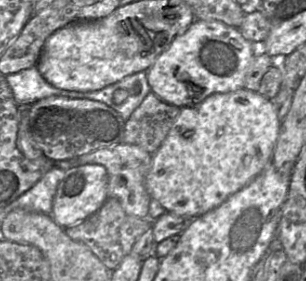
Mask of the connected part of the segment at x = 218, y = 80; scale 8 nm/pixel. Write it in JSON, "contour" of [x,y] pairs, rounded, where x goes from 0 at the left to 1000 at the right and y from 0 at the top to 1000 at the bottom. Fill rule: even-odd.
{"contour":[[[634,71],[608,110],[598,121],[572,132],[556,164],[513,203],[500,231],[480,249],[480,288],[493,324],[539,367],[582,384],[627,381],[647,374],[673,345],[696,331],[745,331],[794,313],[797,274],[827,199],[827,153],[797,135],[781,103],[745,93],[722,75]]]}

